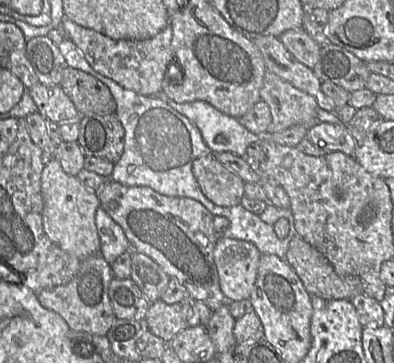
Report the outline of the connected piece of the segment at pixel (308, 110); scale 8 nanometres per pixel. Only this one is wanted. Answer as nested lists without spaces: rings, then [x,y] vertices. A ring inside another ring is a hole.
[[[274,73],[264,75],[260,98],[270,108],[272,121],[265,134],[273,134],[294,125],[310,128],[318,123],[315,98]]]

